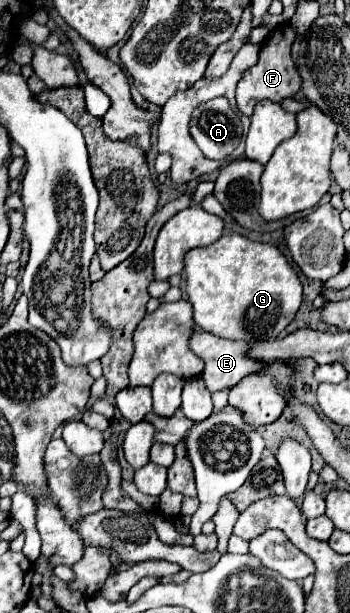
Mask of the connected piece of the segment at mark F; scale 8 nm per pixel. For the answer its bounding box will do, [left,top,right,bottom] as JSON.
[237,25,301,117]

